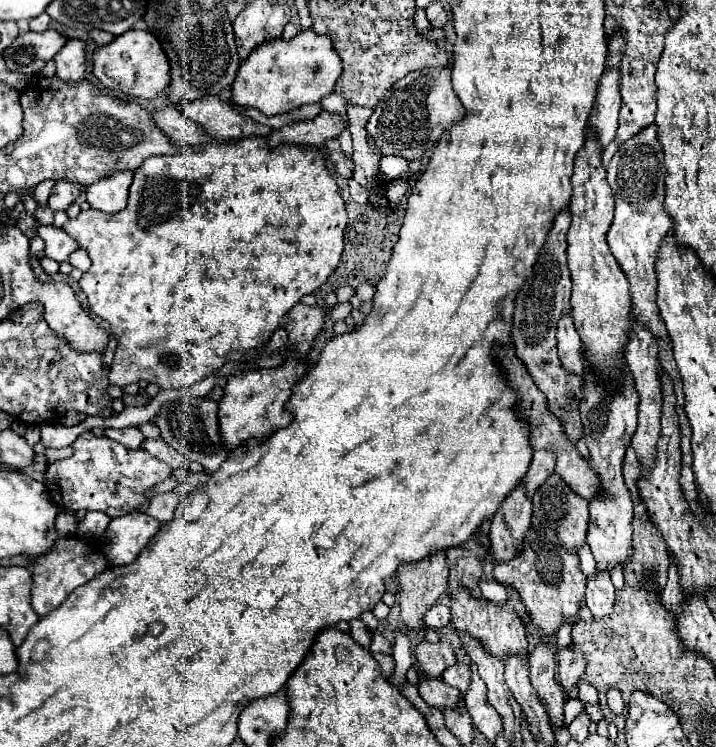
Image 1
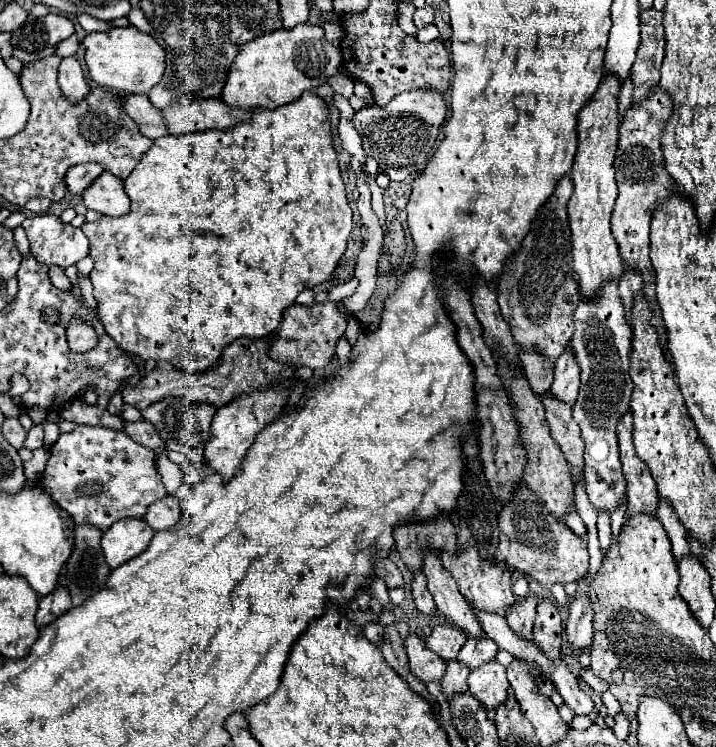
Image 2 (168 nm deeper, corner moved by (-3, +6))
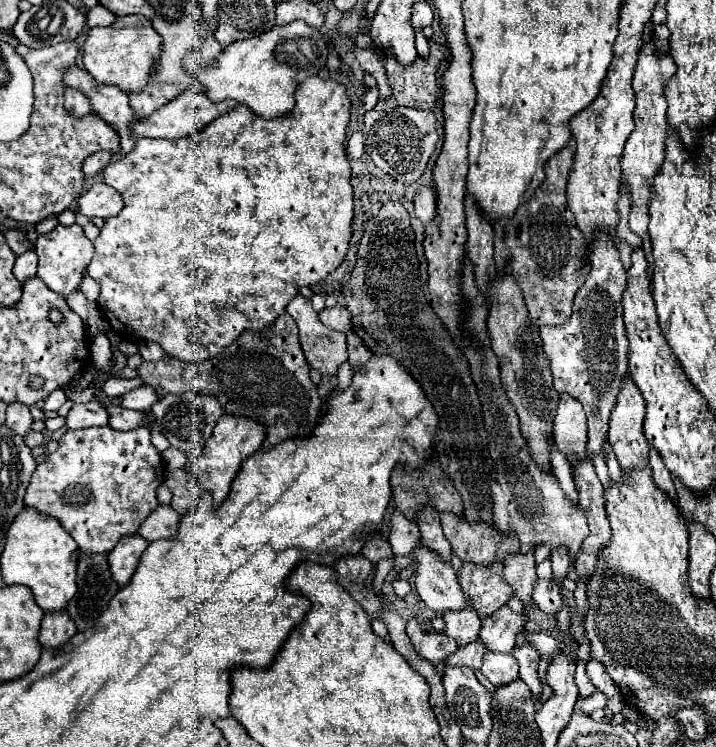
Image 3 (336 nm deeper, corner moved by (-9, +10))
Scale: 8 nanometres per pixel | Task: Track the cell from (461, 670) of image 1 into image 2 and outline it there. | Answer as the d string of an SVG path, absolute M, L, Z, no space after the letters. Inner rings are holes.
M472 637L464 643L464 647L460 649L458 661L466 663L470 669L476 669L488 661L494 659L494 655L498 653L498 647L494 645L494 641L490 641L490 637L480 637L478 641L474 641Z

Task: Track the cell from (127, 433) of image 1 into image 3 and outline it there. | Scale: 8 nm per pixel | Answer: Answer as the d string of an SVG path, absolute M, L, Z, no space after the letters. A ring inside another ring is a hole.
M96 399L82 403L82 405L72 405L68 417L66 417L66 425L70 429L84 429L84 427L104 427L108 425L108 411L104 409L104 405Z

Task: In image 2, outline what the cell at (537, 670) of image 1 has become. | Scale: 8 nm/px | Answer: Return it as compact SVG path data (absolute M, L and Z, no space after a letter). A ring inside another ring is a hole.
M542 599L536 607L534 619L534 641L542 649L542 653L550 659L560 659L560 635L562 635L562 619L558 607L550 599Z

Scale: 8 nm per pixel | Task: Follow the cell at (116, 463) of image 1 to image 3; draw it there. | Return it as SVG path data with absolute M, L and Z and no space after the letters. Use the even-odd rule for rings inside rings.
M110 427L68 429L58 441L58 449L46 457L44 463L32 473L26 489L24 503L52 513L64 529L74 537L84 553L108 553L122 535L136 533L140 523L156 509L156 489L164 481L162 457L150 441L150 429L140 427L134 431L116 431Z

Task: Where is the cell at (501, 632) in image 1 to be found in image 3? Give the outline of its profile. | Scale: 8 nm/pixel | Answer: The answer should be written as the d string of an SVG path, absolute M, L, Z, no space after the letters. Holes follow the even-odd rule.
M440 515L440 519L444 535L460 561L490 567L494 563L504 563L506 555L516 555L516 551L520 551L516 535L506 537L500 531L480 523L468 525L464 519L454 515Z

